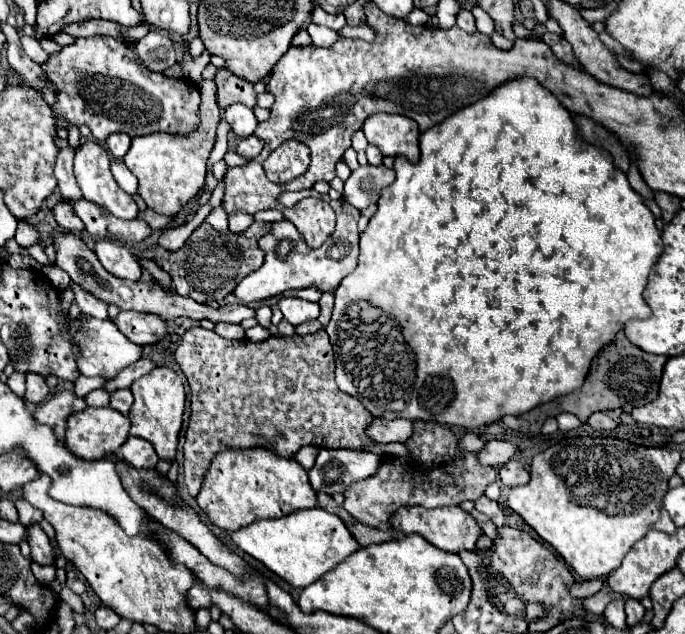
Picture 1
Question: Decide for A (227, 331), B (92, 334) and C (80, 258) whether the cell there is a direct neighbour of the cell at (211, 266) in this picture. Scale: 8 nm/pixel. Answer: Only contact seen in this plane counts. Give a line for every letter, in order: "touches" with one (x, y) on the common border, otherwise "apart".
A: apart
B: apart
C: touches (187, 296)

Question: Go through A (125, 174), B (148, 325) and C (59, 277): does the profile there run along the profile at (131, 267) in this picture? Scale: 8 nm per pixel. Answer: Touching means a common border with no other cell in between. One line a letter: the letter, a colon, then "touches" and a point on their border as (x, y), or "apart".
A: apart
B: apart
C: apart

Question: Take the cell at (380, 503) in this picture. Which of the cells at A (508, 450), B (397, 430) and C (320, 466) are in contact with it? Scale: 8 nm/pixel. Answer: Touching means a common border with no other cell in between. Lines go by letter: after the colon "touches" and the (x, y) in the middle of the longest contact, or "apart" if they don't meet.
A: touches (483, 465)
B: touches (412, 431)
C: touches (367, 477)

